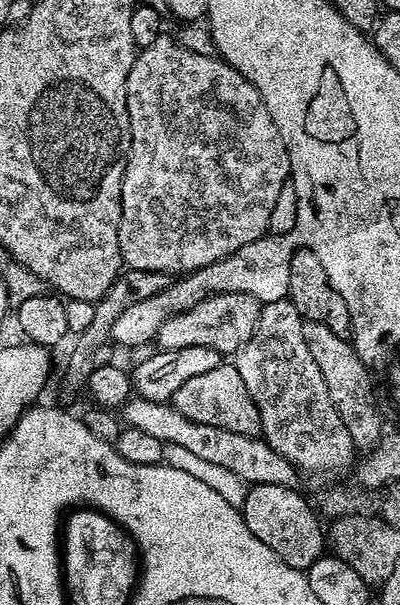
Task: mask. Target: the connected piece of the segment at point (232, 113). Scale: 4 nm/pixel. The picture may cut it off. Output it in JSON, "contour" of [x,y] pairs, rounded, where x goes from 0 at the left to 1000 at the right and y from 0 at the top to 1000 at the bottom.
{"contour":[[[403,58],[393,64],[383,64],[383,71],[373,71],[373,78],[348,81],[338,89],[333,111],[323,117],[323,131],[318,132],[318,182],[323,183],[328,235],[323,236],[323,263],[318,264],[313,289],[308,291],[308,307],[303,309],[303,375],[298,377],[298,407],[303,408],[303,421],[308,423],[308,435],[315,443],[383,448],[385,451],[465,455],[488,445],[513,441],[518,436],[528,436],[535,431],[573,423],[575,418],[593,415],[598,408],[610,408],[618,402],[630,402],[630,398],[670,383],[673,355],[683,355],[683,336],[693,336],[693,322],[703,322],[703,316],[720,311],[723,294],[728,291],[728,271],[723,269],[723,250],[713,250],[713,230],[703,230],[703,223],[693,217],[693,208],[683,205],[683,197],[673,192],[673,182],[665,180],[663,170],[643,150],[643,144],[633,144],[633,137],[623,137],[585,111],[568,106],[565,101],[550,98],[545,93],[525,94],[523,91],[485,89],[483,84],[473,84],[463,76],[450,74],[435,60],[418,60],[420,58]]]}

